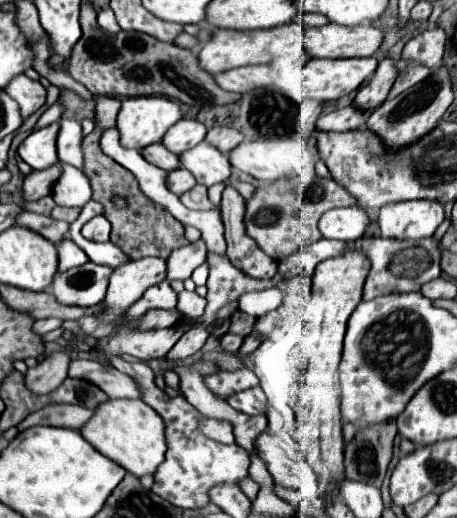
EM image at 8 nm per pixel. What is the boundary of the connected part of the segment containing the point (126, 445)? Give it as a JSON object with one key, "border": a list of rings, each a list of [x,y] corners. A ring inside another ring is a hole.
{"border":[[[107,399],[105,403],[99,403],[93,417],[83,425],[83,429],[79,429],[79,433],[105,457],[113,459],[135,477],[155,473],[155,467],[159,467],[165,459],[167,445],[163,435],[163,419],[141,399]]]}

